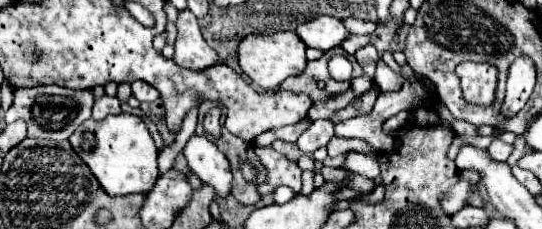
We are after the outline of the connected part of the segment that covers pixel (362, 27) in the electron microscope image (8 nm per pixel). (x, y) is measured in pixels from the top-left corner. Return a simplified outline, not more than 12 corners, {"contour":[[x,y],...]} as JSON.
{"contour":[[345,18],[351,34],[373,34],[375,22]]}

